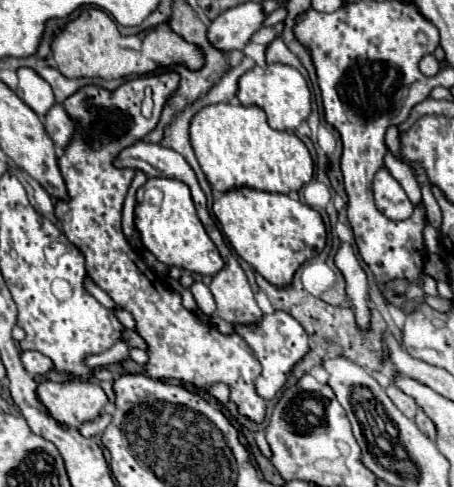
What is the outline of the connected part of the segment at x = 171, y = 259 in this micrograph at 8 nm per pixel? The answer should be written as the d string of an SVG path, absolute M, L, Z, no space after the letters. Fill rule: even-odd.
M150 178L136 194L138 206L136 206L136 228L142 236L144 246L164 264L176 266L176 268L186 268L190 272L202 274L202 276L214 276L216 272L222 270L224 260L220 258L218 248L206 234L202 222L196 216L196 208L190 196L190 188L184 182L170 180L170 178ZM156 186L162 190L164 200L160 206L152 206L144 202L144 190Z

